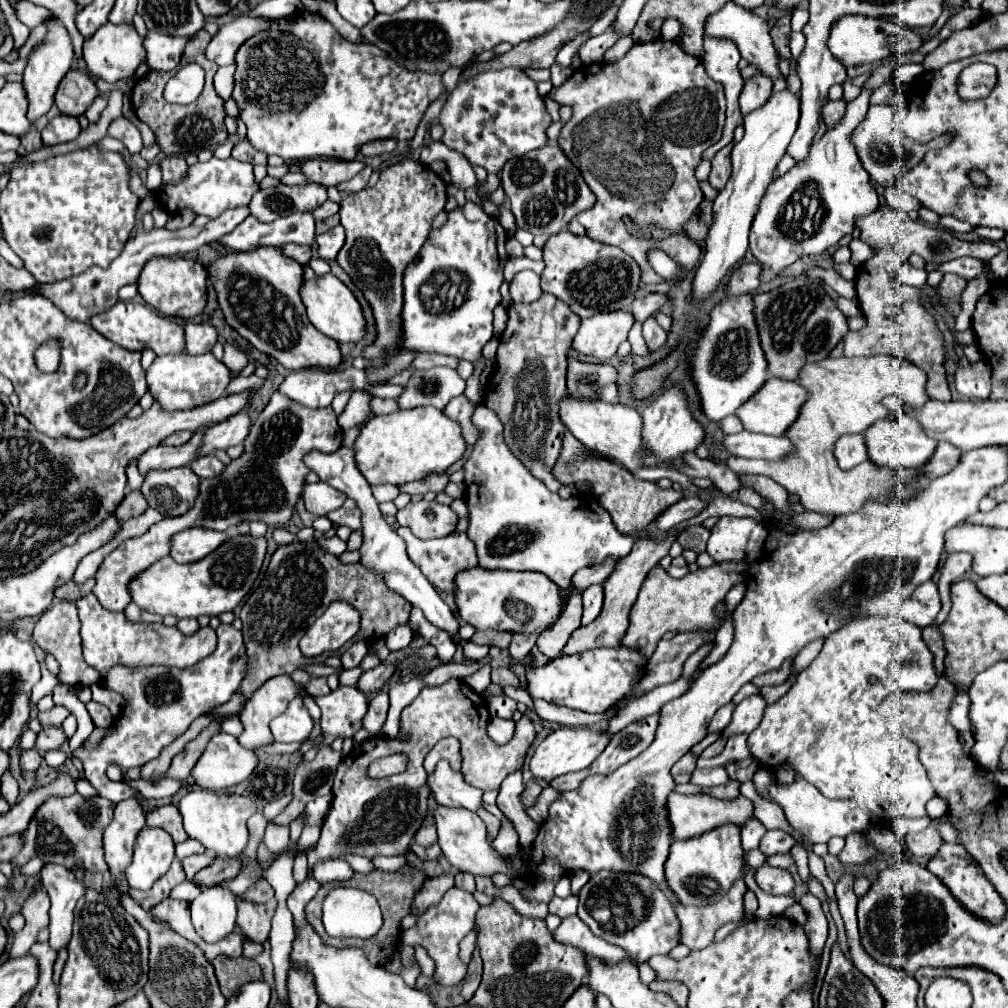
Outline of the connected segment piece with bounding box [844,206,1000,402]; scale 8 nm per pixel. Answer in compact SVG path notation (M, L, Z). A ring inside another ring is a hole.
M882 206L870 216L858 218L860 238L871 245L875 254L862 264L856 276L856 292L858 304L866 318L866 326L858 332L848 332L844 338L844 354L846 356L878 356L890 354L896 358L910 360L918 368L928 374L928 396L940 402L950 400L950 388L944 372L944 342L942 334L934 324L934 318L922 308L919 289L911 286L900 286L895 280L897 269L913 254L919 254L932 264L942 264L960 256L974 256L978 260L990 262L992 256L1000 252L1000 248L992 242L968 242L960 240L954 234L930 226L924 222L914 222L906 212L892 210L890 206Z

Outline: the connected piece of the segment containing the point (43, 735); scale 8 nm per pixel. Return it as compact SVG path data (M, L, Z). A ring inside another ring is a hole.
M48 726L48 728L42 728L42 732L38 734L38 738L36 738L36 748L48 752L48 750L62 748L64 742L66 742L66 736L64 736L62 728Z

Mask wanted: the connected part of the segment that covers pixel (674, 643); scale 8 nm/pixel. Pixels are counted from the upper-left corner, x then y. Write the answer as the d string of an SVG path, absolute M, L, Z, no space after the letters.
M682 632L682 634L676 634L672 640L660 640L656 652L652 654L652 658L646 664L646 672L644 672L642 680L638 680L638 684L630 696L644 694L656 686L678 680L686 658L692 652L696 652L708 638L712 638L712 634L694 636L694 632L688 632L688 634Z

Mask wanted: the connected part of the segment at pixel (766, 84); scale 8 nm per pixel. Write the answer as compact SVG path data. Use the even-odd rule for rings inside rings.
M756 74L744 80L744 88L740 94L740 110L748 114L754 108L760 108L772 94L772 80L764 74Z

